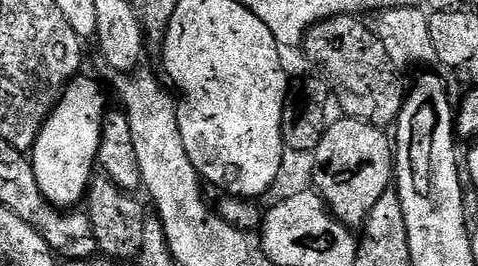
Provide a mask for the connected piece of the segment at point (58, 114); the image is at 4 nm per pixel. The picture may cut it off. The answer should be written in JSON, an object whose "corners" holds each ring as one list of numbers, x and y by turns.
{"corners":[[76,77,64,87,62,95,55,102,55,108,47,118,47,124,41,129,29,152,37,189,48,203,59,209,71,209,82,204,97,171,105,118,103,91,97,80,83,78]]}

